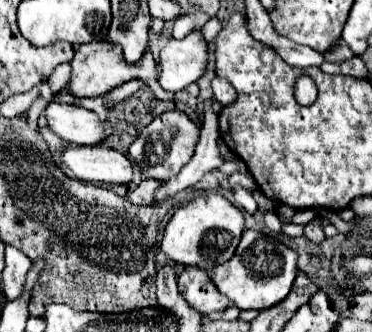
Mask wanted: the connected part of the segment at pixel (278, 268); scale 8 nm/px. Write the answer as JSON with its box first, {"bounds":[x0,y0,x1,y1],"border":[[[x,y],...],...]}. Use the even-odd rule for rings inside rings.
{"bounds":[212,230,298,310],"border":[[[246,230],[236,248],[234,258],[218,266],[212,274],[212,280],[218,286],[218,290],[222,290],[222,294],[226,294],[232,300],[232,304],[240,310],[264,310],[282,302],[288,296],[292,282],[298,274],[296,260],[298,254],[286,244],[282,244],[278,238]]]}

